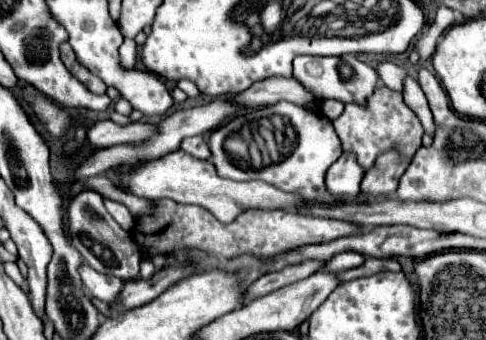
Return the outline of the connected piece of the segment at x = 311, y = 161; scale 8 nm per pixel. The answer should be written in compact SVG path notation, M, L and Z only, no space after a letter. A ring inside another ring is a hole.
M278 102L274 105L257 109L257 121L263 118L263 114L276 114L281 116L293 130L295 130L295 144L293 144L293 152L279 164L271 164L265 166L261 170L253 170L253 168L241 168L239 164L235 164L223 150L223 140L227 138L227 134L237 132L241 127L252 121L255 117L251 114L238 115L233 120L229 120L225 126L219 126L215 132L211 132L209 136L209 150L211 150L211 160L217 168L217 174L229 180L237 180L237 182L251 182L251 180L263 180L283 192L291 192L291 194L299 194L305 200L317 200L325 194L325 172L327 168L341 156L341 142L333 130L333 124L329 118L319 116L315 112L307 112L305 108L291 104L291 102Z

